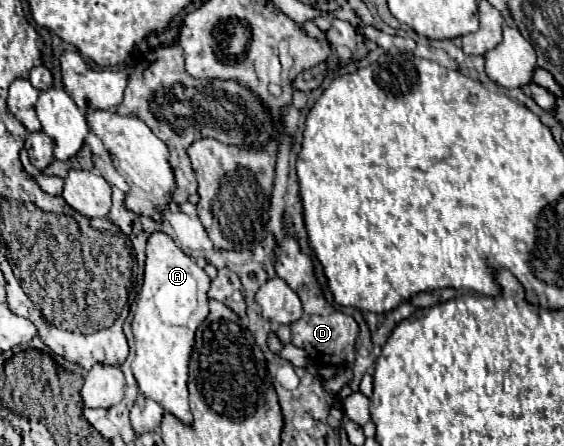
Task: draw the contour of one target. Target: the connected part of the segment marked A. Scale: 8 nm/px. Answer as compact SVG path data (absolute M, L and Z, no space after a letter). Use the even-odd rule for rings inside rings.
M161 230L147 240L145 278L137 298L133 336L135 360L131 364L135 380L143 396L159 402L165 412L171 412L181 422L191 424L193 416L187 402L187 364L195 342L197 326L207 318L209 276Z

